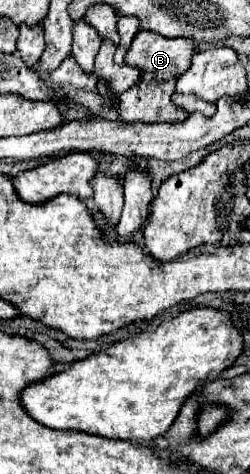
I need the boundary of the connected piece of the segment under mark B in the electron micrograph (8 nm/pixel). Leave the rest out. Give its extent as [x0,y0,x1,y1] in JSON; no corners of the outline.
[118,31,196,123]

